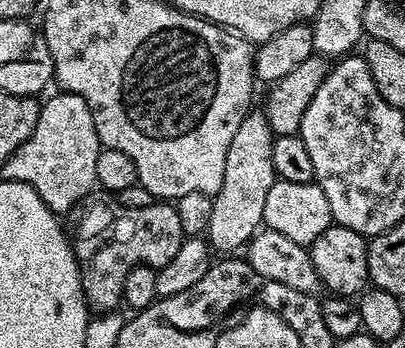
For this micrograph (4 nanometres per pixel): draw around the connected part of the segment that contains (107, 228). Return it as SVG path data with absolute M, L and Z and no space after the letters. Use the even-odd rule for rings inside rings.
M117 200L93 202L79 216L74 234L72 230L72 245L80 268L86 305L94 312L114 312L122 302L128 272L137 266L167 266L172 256L180 252L187 235L184 228L180 228L177 209L165 201L156 200L148 208L128 208Z

